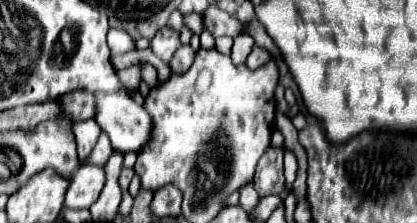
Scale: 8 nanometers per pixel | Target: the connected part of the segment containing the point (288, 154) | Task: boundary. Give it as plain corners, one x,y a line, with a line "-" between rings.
288,149
284,150
284,175
286,178
286,189
280,194
280,198
285,200
286,196
290,194
292,190
293,182
296,179
296,173
298,169
298,164
295,155

